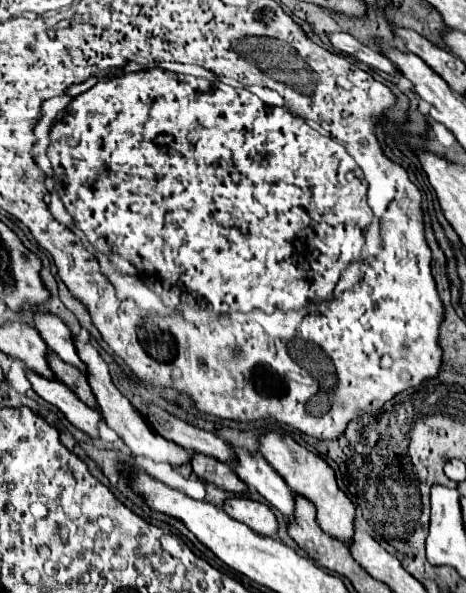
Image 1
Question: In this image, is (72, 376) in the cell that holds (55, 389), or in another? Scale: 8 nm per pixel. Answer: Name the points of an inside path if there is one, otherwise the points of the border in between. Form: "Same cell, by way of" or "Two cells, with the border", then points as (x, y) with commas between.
Two cells, with the border (55, 376), (70, 387), (78, 396), (78, 399), (81, 399), (86, 405), (98, 408)

